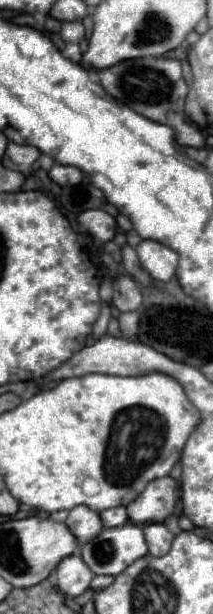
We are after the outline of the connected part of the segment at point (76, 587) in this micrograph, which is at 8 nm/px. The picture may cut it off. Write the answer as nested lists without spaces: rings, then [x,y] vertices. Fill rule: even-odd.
[[[70,555],[62,559],[60,565],[56,567],[56,575],[58,575],[60,591],[68,597],[82,595],[90,587],[90,581],[94,579],[94,573],[86,569],[86,563],[78,555]]]

